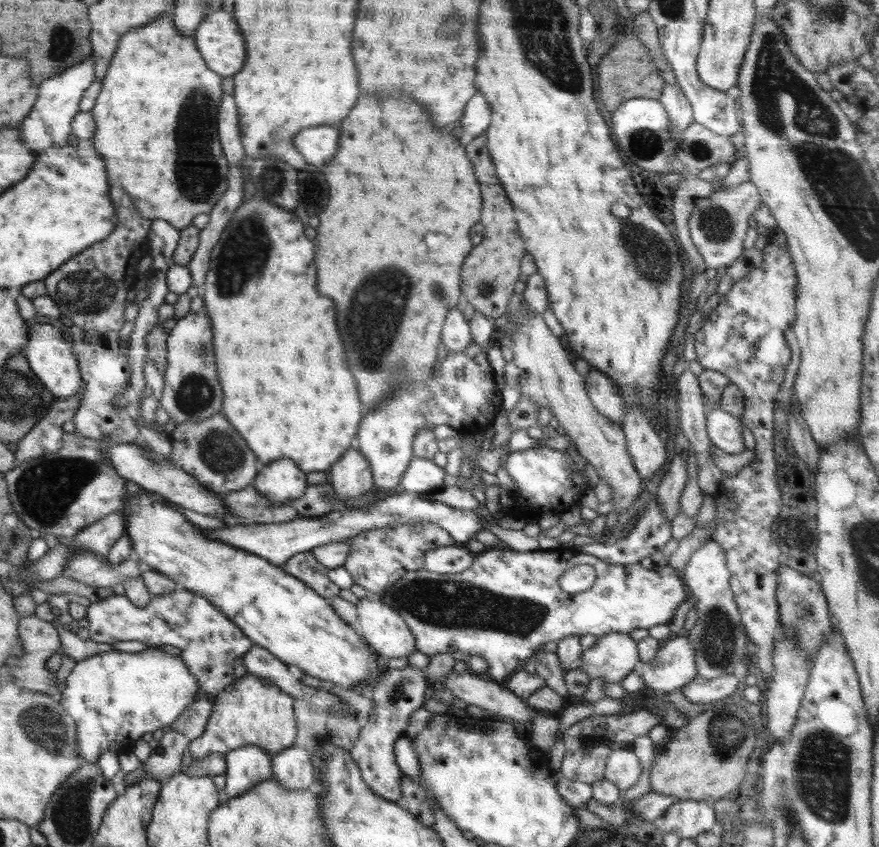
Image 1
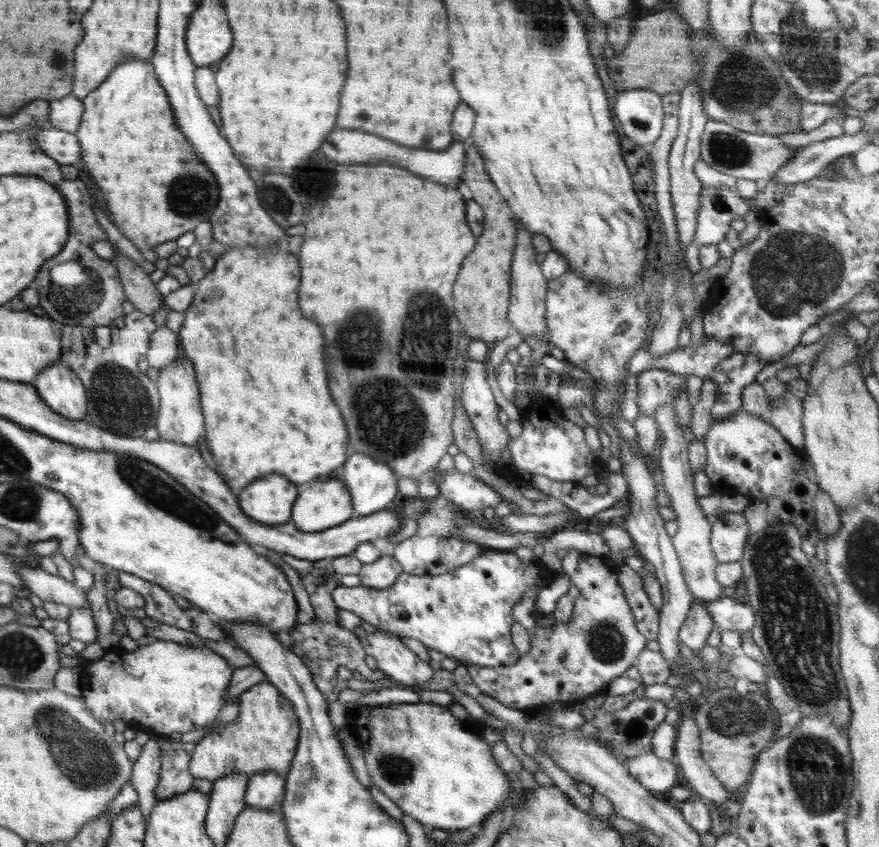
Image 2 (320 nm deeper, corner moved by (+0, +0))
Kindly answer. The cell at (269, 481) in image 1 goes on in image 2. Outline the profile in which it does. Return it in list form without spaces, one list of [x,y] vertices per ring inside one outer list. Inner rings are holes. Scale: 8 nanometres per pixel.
[[[280,474],[256,480],[237,492],[240,509],[246,517],[262,524],[284,524],[292,518],[292,506],[301,487]]]

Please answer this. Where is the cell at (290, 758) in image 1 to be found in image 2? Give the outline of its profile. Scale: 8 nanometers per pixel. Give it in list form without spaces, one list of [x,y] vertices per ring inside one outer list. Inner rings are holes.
[[[273,770],[251,775],[247,782],[245,804],[260,810],[277,809],[285,799],[285,776]]]

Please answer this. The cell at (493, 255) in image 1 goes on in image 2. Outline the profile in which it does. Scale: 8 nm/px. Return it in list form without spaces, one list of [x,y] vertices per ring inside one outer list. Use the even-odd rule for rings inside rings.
[[[467,144],[465,149],[465,171],[462,181],[472,191],[473,199],[482,207],[485,214],[483,222],[484,233],[478,237],[472,254],[462,262],[462,270],[454,284],[454,306],[458,322],[469,340],[483,340],[491,347],[504,340],[512,333],[508,318],[511,262],[515,249],[518,226],[512,218],[512,212],[504,198],[498,194],[498,189],[492,184],[486,172],[483,158],[478,151]]]

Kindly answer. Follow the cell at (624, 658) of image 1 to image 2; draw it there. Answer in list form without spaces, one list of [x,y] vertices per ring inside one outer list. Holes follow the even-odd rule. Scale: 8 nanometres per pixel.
[[[574,548],[567,549],[566,556],[561,559],[563,573],[570,578],[571,584],[576,586],[580,594],[573,599],[571,619],[565,623],[556,620],[555,627],[537,627],[530,637],[530,649],[512,666],[484,667],[466,664],[467,672],[474,684],[500,704],[523,711],[538,705],[551,705],[552,703],[577,703],[584,697],[601,694],[608,683],[618,676],[622,676],[636,663],[638,655],[646,647],[646,639],[637,629],[635,616],[631,605],[622,592],[622,586],[613,579],[610,566],[606,566],[594,555],[582,553]]]

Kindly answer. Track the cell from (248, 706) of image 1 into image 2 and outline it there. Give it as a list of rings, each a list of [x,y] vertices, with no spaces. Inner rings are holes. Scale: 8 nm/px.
[[[268,680],[245,690],[240,695],[237,719],[220,731],[206,734],[195,744],[189,762],[190,774],[194,778],[212,781],[232,771],[245,772],[250,776],[270,770],[287,774],[296,754],[300,730],[293,708],[294,705]]]

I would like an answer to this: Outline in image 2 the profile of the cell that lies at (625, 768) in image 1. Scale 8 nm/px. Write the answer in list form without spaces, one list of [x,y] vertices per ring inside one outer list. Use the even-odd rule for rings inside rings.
[[[652,752],[629,758],[624,764],[630,776],[649,790],[655,790],[658,795],[666,795],[681,782],[680,772],[672,760],[658,758]]]

